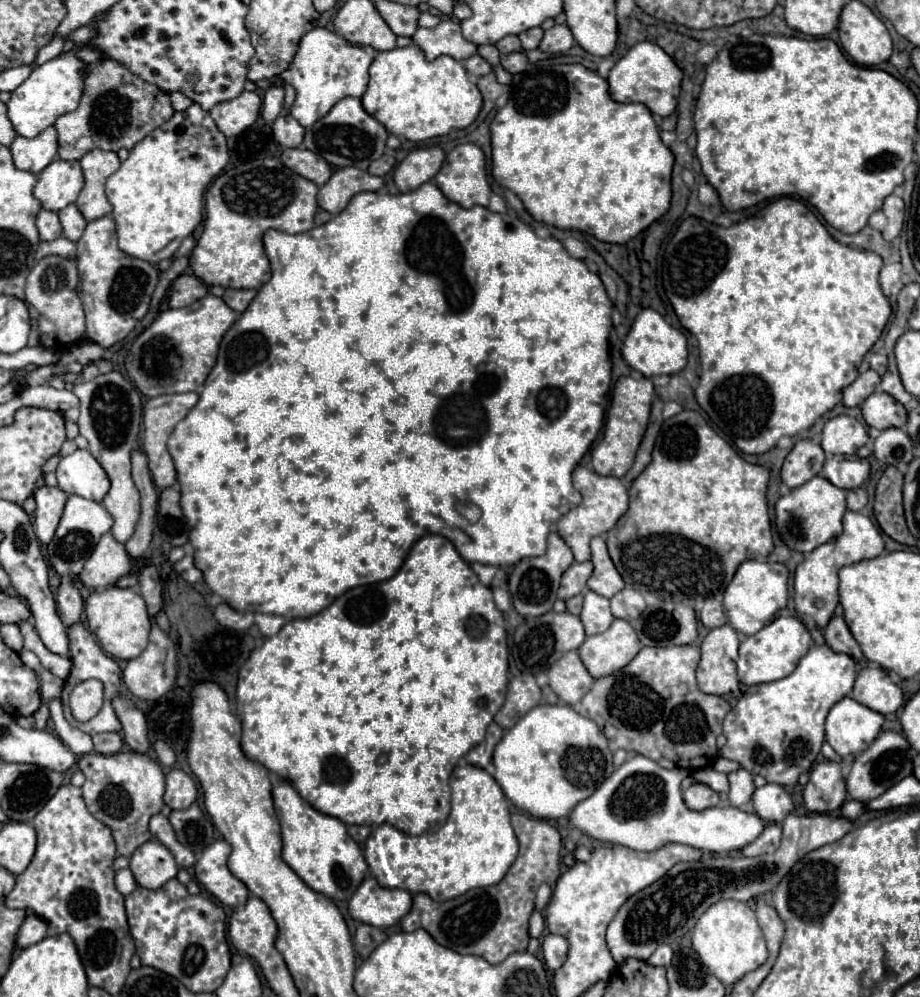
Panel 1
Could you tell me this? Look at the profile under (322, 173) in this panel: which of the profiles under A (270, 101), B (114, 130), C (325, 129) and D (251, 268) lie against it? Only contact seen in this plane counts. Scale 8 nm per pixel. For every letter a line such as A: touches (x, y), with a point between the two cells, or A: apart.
A: apart
B: apart
C: touches (319, 155)
D: touches (297, 172)

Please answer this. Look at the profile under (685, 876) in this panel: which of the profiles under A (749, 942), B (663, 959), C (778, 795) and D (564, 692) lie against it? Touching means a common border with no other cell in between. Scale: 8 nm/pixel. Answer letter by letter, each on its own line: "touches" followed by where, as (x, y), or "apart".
A: touches (716, 902)
B: touches (656, 948)
C: touches (786, 815)
D: apart

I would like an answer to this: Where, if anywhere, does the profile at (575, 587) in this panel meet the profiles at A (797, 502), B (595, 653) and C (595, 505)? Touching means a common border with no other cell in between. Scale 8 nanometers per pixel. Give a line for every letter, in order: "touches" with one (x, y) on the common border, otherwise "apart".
A: apart
B: apart
C: touches (582, 562)

